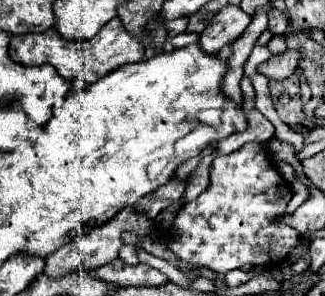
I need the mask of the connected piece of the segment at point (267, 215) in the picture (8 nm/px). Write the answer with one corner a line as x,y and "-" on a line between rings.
251,141
245,143
241,149
237,149
235,153
231,153
231,159
215,159
209,171
211,173
209,187
195,201
181,205
177,217
171,223
171,231
167,233
167,237
161,237
163,245
171,253
175,253
179,261
177,269
189,279
199,277
199,273
195,271
199,267
209,267
215,273
227,273
231,269
241,269
243,265
275,269
281,267
283,259
299,243
299,233
293,227
285,223
275,223
277,217
287,215
287,203
291,201
291,187
279,175
277,169
271,169
267,157
257,157
263,149
265,147
259,141

